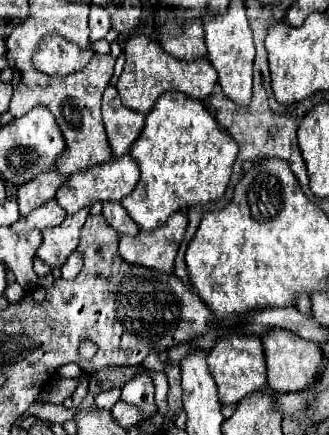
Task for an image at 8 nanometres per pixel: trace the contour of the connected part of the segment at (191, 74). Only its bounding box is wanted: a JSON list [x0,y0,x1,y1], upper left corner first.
[117,36,217,114]

